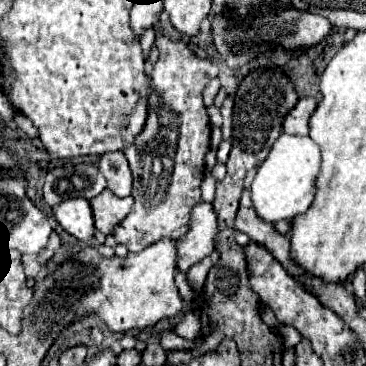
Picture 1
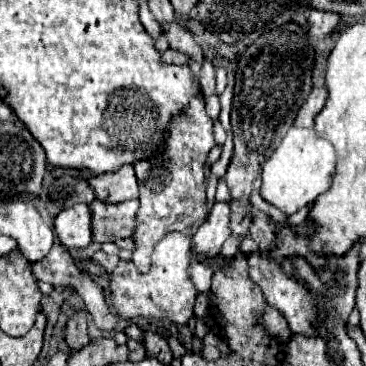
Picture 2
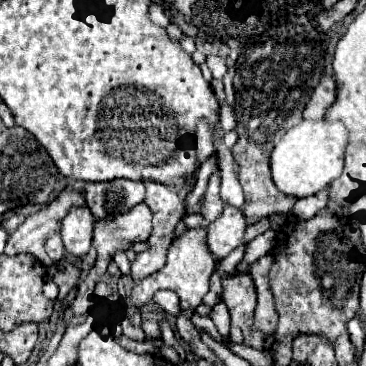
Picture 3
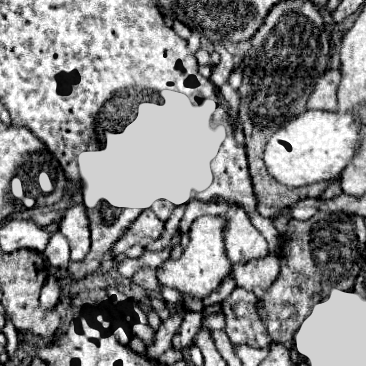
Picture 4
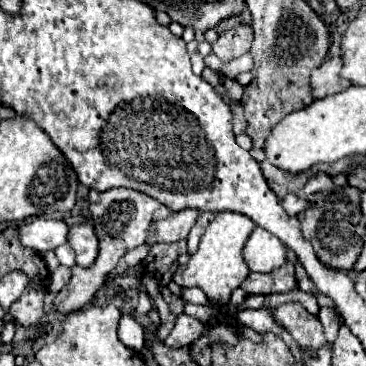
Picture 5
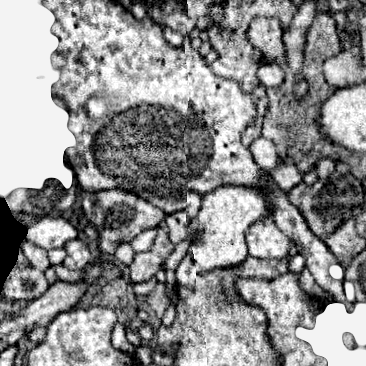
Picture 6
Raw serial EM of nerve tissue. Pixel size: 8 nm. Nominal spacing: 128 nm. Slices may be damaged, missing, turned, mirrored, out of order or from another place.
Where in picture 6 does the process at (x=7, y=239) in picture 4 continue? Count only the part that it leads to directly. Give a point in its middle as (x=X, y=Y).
(x=49, y=233)

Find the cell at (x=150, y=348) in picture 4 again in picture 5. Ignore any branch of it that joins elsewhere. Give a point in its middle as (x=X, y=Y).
(x=187, y=330)

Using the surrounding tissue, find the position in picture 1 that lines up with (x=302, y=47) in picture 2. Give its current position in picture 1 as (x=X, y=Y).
(x=302, y=47)

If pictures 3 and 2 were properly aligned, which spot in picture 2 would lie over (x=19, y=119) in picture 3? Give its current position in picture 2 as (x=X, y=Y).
(x=19, y=119)

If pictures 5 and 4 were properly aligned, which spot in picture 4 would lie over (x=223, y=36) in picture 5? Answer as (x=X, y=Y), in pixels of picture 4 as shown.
(x=230, y=41)

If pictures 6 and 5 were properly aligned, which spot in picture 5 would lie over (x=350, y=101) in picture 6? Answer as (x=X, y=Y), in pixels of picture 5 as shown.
(x=344, y=106)

